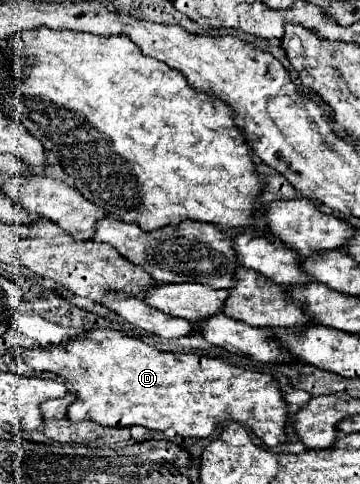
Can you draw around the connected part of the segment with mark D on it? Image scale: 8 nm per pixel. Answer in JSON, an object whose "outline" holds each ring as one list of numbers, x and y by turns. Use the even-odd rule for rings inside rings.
{"outline":[[111,328,91,330,57,346,29,348,19,352,19,358,29,368,53,372,69,384,77,396,67,410,67,418,73,422,93,420,109,428,139,424,161,432,175,428,183,438,209,438,223,422,235,420,249,426,275,452,287,444,287,402,271,374,245,370,209,356,161,352]]}

